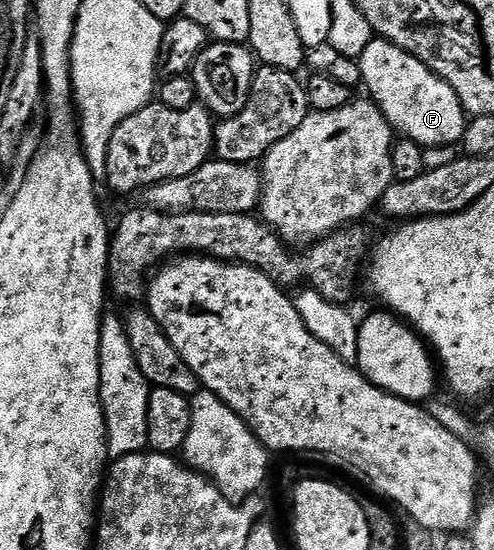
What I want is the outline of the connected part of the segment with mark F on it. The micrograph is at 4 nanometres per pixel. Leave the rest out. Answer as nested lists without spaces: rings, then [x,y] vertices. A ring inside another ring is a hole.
[[[375,37],[368,49],[364,49],[362,58],[357,60],[356,67],[362,70],[365,94],[382,110],[399,136],[416,141],[423,149],[461,144],[468,112],[456,97],[452,85],[445,83],[415,55],[400,49],[395,43]]]

